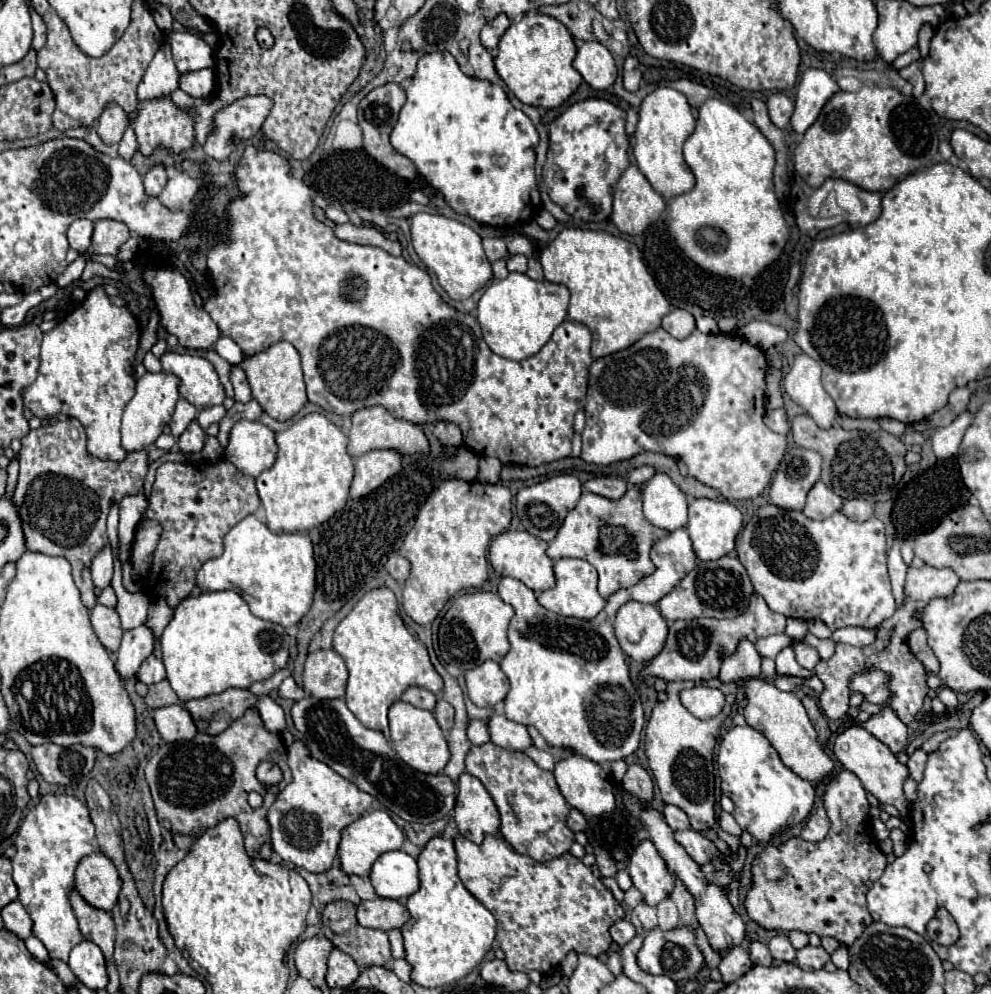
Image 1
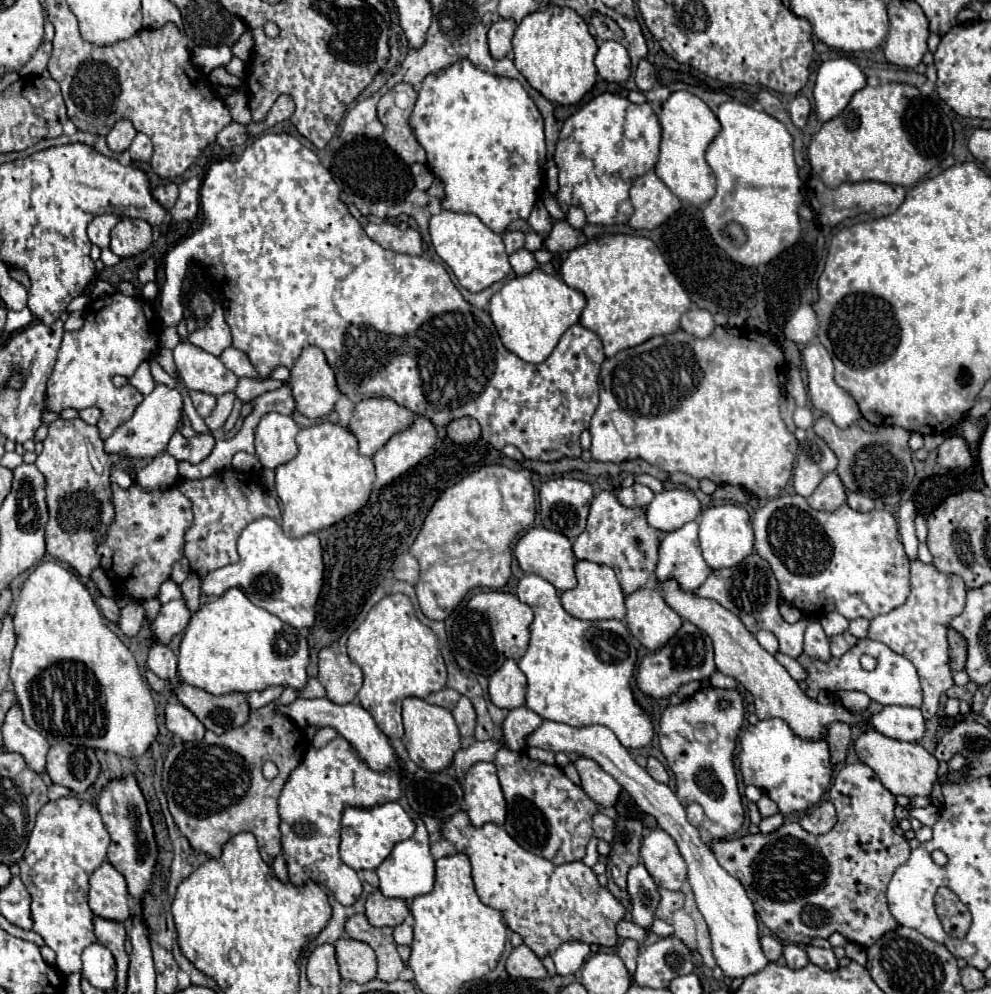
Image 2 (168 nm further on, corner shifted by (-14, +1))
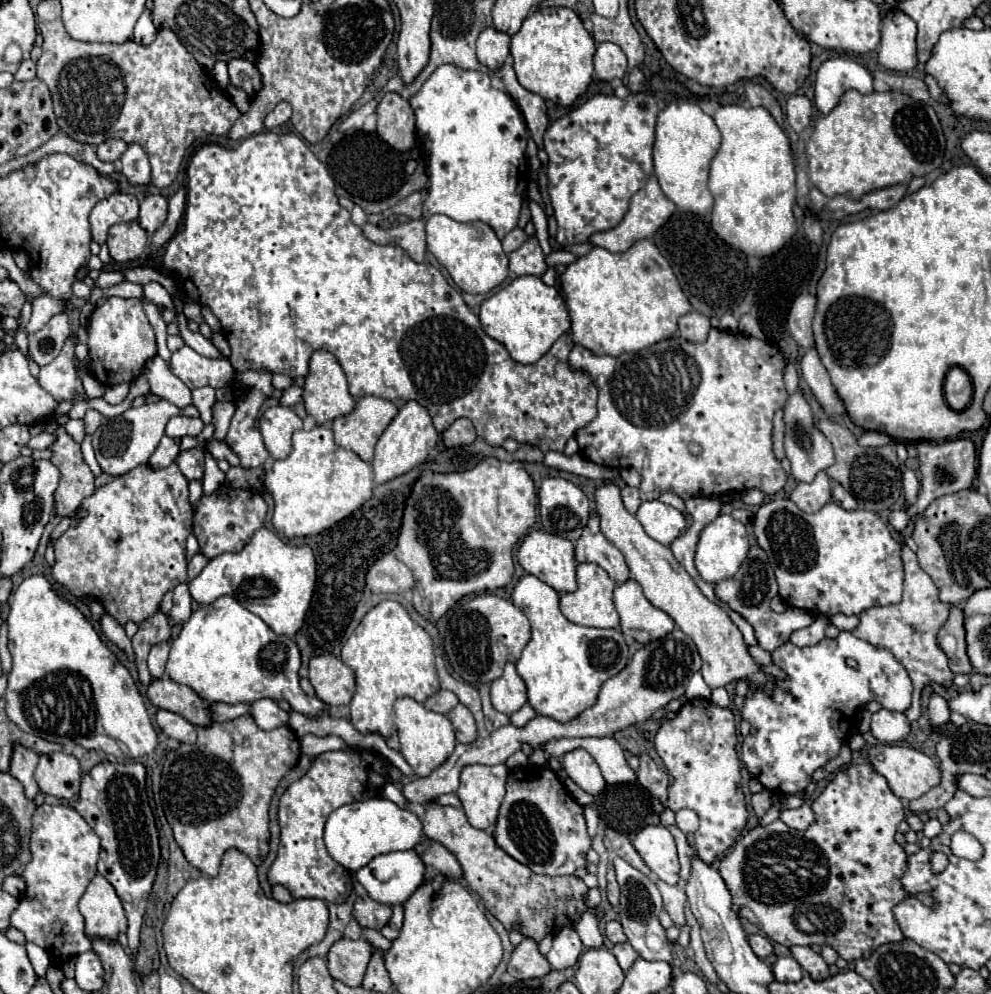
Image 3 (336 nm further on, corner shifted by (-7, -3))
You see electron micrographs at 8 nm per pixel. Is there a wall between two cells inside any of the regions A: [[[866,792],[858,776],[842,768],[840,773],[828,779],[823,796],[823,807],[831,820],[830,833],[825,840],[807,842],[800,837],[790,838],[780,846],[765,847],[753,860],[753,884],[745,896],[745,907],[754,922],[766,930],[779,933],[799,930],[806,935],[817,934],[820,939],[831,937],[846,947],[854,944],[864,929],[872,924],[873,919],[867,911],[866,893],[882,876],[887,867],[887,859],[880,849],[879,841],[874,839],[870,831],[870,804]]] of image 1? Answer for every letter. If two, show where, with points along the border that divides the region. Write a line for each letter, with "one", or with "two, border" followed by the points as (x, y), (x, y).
A: one

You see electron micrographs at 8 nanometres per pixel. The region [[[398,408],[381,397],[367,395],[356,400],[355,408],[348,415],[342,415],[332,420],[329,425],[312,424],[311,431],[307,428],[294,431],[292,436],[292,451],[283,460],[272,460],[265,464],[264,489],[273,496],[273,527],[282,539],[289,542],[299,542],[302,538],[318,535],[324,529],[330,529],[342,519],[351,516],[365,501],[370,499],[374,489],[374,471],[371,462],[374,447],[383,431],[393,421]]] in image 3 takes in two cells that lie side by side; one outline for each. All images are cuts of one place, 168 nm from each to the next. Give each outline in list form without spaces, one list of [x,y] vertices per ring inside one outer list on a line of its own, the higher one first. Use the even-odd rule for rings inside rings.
[[[375,395],[358,398],[351,413],[330,423],[336,445],[353,451],[361,460],[371,464],[374,447],[397,412],[398,408],[387,399]]]
[[[312,424],[311,431],[307,428],[294,431],[292,436],[292,451],[283,460],[272,460],[265,464],[264,489],[273,496],[273,527],[282,539],[289,542],[299,542],[302,538],[318,535],[324,529],[330,529],[342,519],[351,516],[365,501],[370,499],[374,489],[374,471],[371,464],[363,461],[348,449],[336,445],[331,426]]]

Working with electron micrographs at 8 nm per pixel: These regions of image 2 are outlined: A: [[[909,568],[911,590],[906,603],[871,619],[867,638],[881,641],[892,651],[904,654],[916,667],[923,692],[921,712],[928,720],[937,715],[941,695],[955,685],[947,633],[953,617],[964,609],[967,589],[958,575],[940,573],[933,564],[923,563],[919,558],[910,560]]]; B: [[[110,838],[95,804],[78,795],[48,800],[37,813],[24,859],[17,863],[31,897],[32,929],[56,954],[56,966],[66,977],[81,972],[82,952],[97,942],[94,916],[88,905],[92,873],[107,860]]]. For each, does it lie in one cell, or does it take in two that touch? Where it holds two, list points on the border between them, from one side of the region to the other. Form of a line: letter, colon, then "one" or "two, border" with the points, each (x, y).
A: one
B: one

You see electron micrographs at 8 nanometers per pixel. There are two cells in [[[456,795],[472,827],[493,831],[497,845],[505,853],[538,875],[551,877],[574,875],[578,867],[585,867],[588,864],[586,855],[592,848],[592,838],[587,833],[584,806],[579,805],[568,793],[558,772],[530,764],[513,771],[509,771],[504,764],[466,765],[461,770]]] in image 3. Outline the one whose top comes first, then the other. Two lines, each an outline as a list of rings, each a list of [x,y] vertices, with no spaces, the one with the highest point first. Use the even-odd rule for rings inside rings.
[[[466,765],[456,795],[475,829],[493,831],[506,792],[509,769],[500,765]]]
[[[528,764],[526,767],[509,771],[506,792],[493,834],[497,845],[518,863],[523,863],[538,875],[551,877],[574,875],[578,867],[585,867],[588,864],[586,855],[592,848],[592,838],[587,833],[584,806],[579,805],[568,793],[558,772],[538,765]]]

